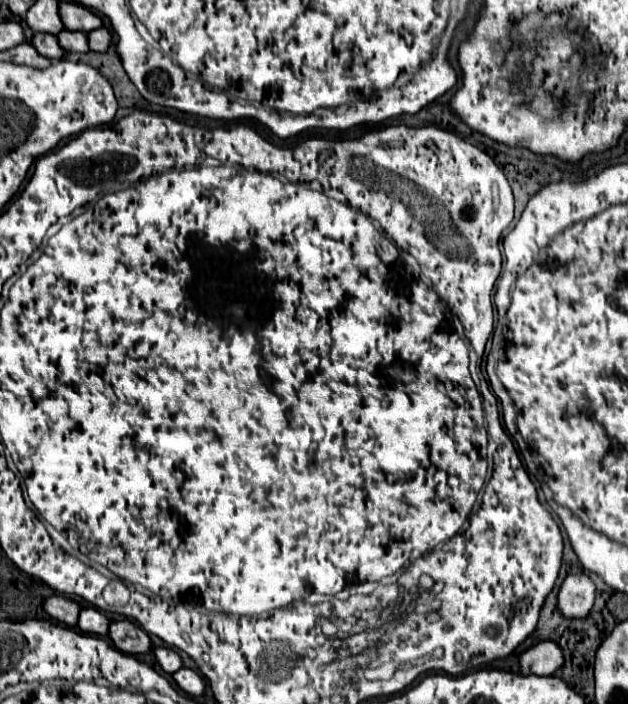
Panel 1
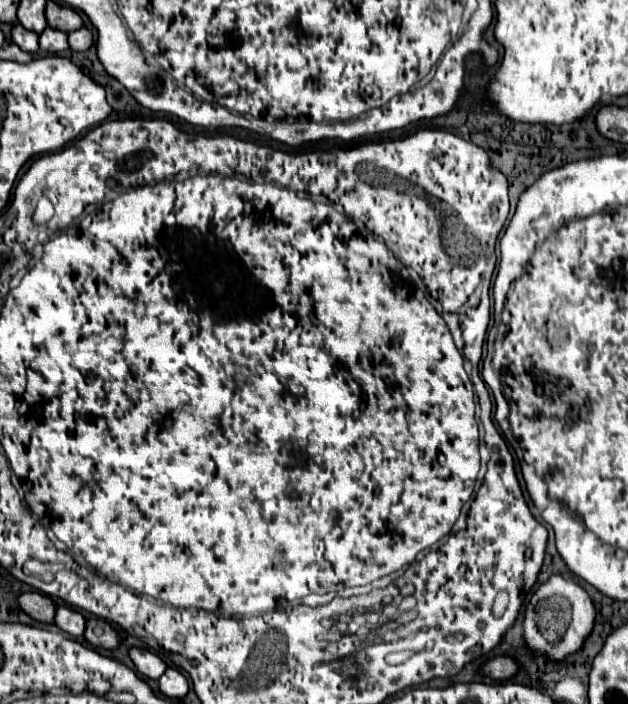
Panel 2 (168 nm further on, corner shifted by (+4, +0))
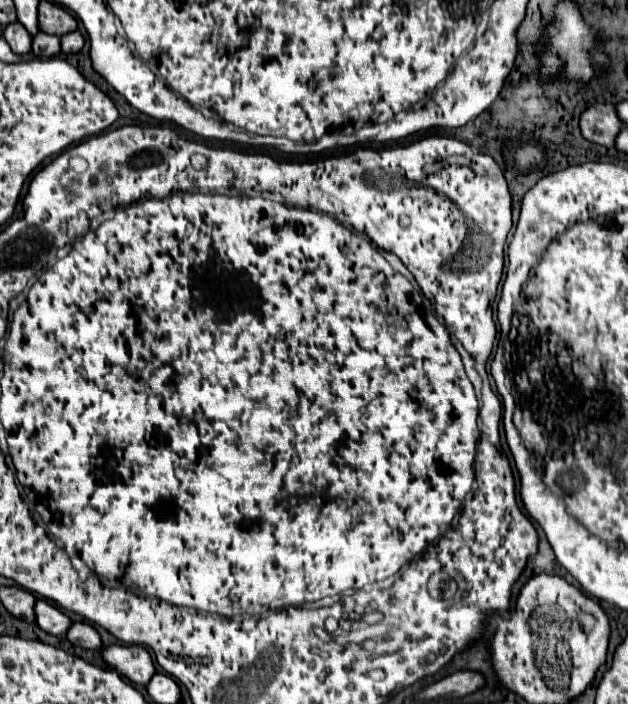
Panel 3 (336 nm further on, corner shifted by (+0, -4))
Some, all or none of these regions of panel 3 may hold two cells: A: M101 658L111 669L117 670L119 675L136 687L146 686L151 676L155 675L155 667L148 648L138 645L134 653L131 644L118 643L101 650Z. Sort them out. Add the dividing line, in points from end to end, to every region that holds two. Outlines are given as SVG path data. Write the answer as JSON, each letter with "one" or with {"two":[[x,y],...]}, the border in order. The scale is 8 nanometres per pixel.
{"A":"one"}

